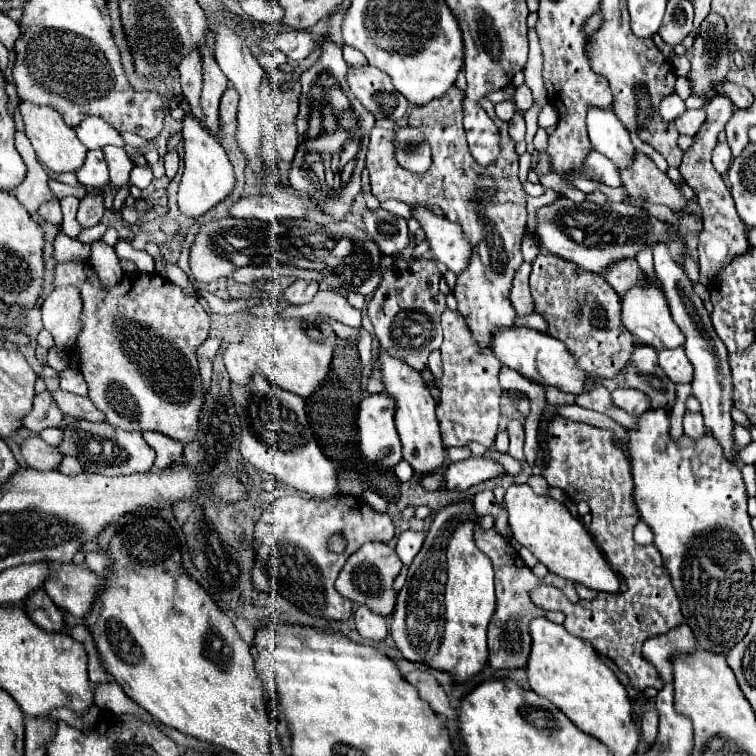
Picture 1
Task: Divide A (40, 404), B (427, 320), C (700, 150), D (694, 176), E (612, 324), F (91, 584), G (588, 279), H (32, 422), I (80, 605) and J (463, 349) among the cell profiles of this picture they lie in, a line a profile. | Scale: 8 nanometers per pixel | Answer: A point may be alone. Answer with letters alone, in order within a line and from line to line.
A H
B
C D
E G
F I
J

